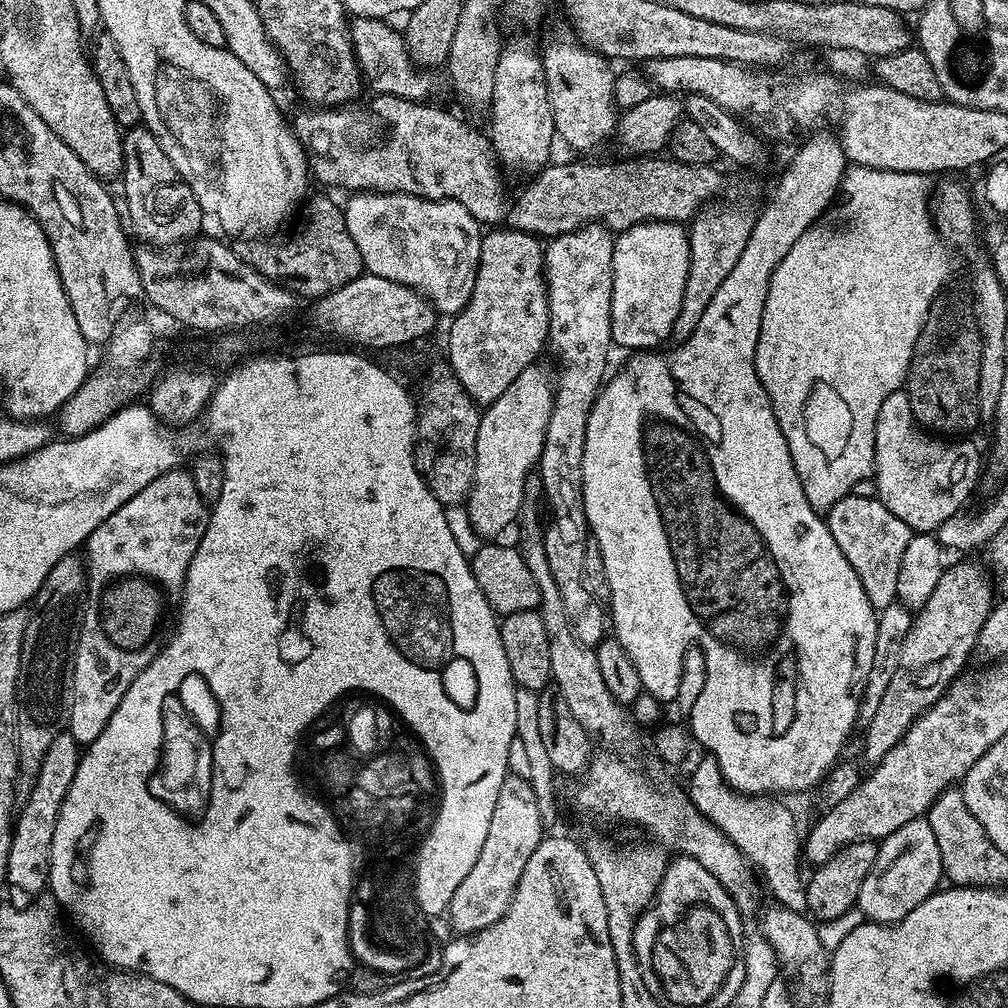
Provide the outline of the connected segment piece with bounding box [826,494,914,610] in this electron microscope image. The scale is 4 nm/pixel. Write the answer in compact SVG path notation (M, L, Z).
M846 494L836 500L834 506L826 513L826 523L830 534L834 534L834 542L838 542L838 550L846 554L846 562L854 566L854 574L858 574L858 582L862 582L862 590L866 590L866 598L870 598L872 607L881 610L897 603L898 570L902 570L902 554L906 546L910 546L910 538L914 534L898 514L890 514L890 510L878 498L858 498Z

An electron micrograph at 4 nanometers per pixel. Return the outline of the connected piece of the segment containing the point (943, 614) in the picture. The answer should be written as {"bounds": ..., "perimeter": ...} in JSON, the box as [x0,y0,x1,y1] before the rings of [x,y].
{"bounds":[862,560,994,765],"perimeter":[[[964,560],[961,564],[949,563],[942,578],[938,578],[938,586],[934,586],[934,594],[930,594],[930,598],[926,598],[924,605],[913,615],[909,633],[902,642],[897,669],[890,679],[890,686],[886,686],[886,694],[879,703],[878,712],[862,732],[864,756],[869,760],[869,765],[876,765],[883,756],[890,754],[890,750],[894,750],[894,746],[898,746],[898,742],[906,734],[906,730],[910,730],[913,722],[926,709],[934,706],[934,702],[938,702],[938,698],[956,681],[956,677],[965,671],[964,663],[967,662],[968,655],[977,651],[980,631],[994,607],[994,584],[985,565],[981,564],[975,564],[972,560]]]}

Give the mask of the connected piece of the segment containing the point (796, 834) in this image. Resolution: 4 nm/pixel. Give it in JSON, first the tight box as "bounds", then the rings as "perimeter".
{"bounds":[686,754,808,913],"perimeter":[[[711,754],[702,758],[693,770],[689,784],[686,784],[692,804],[738,846],[739,852],[762,876],[764,874],[765,887],[768,886],[779,907],[805,913],[808,909],[806,882],[799,874],[802,865],[802,830],[800,832],[798,828],[795,814],[786,805],[776,802],[775,797],[745,796],[732,789],[725,782],[717,760]]]}

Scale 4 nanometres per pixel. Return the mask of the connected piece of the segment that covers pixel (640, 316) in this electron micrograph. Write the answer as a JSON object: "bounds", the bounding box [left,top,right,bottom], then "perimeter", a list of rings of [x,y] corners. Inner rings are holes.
{"bounds":[610,220,690,350],"perimeter":[[[647,220],[615,237],[612,259],[612,301],[610,322],[612,343],[628,350],[656,350],[665,339],[671,337],[672,327],[682,306],[682,294],[686,290],[686,274],[690,270],[690,242],[685,225],[670,220]]]}

